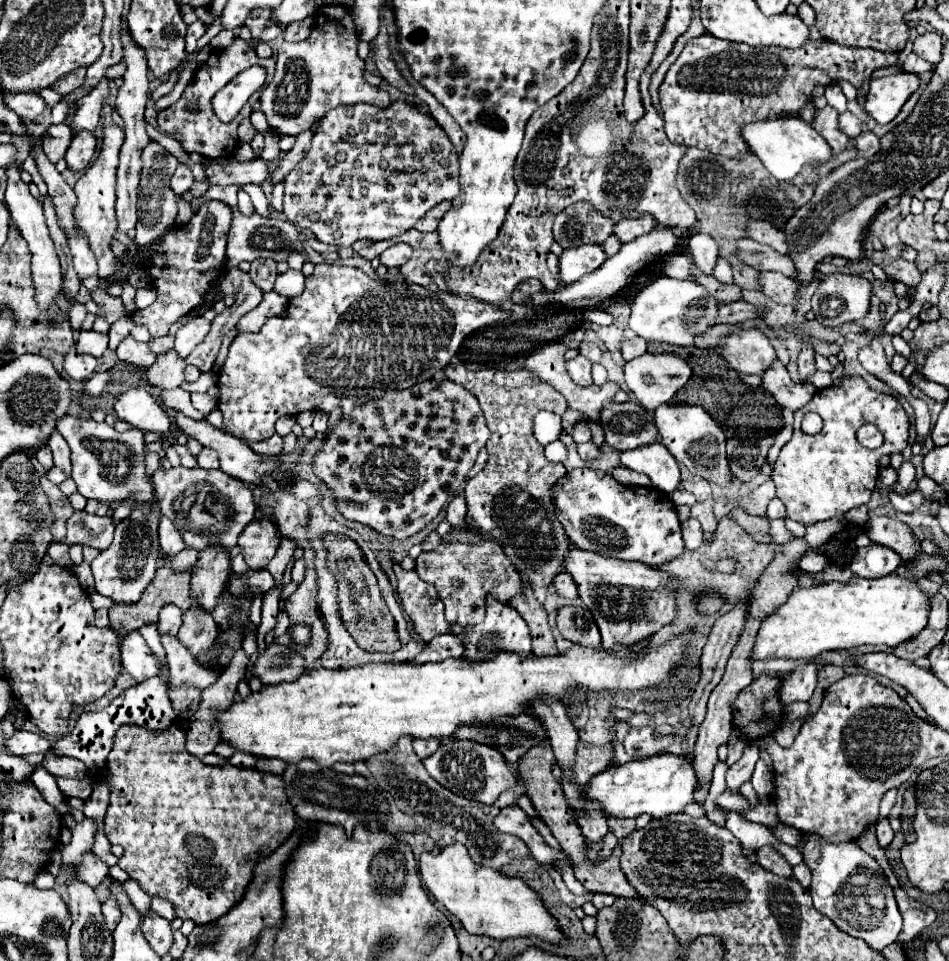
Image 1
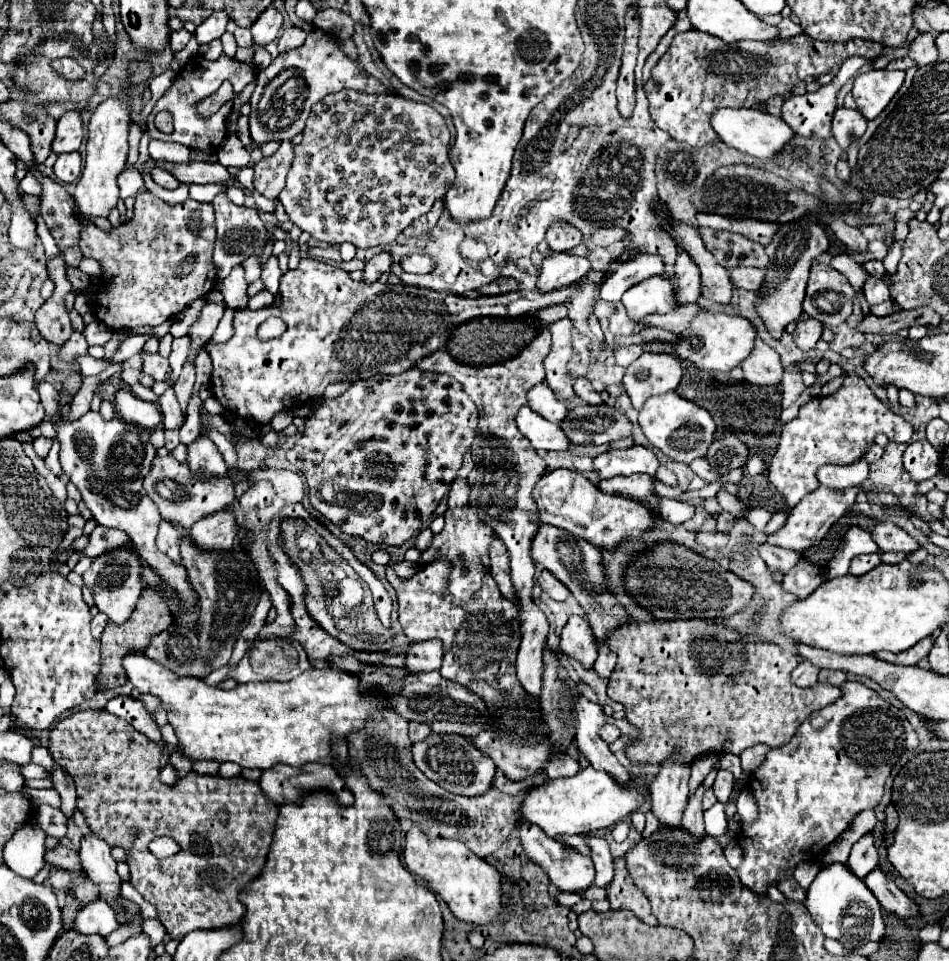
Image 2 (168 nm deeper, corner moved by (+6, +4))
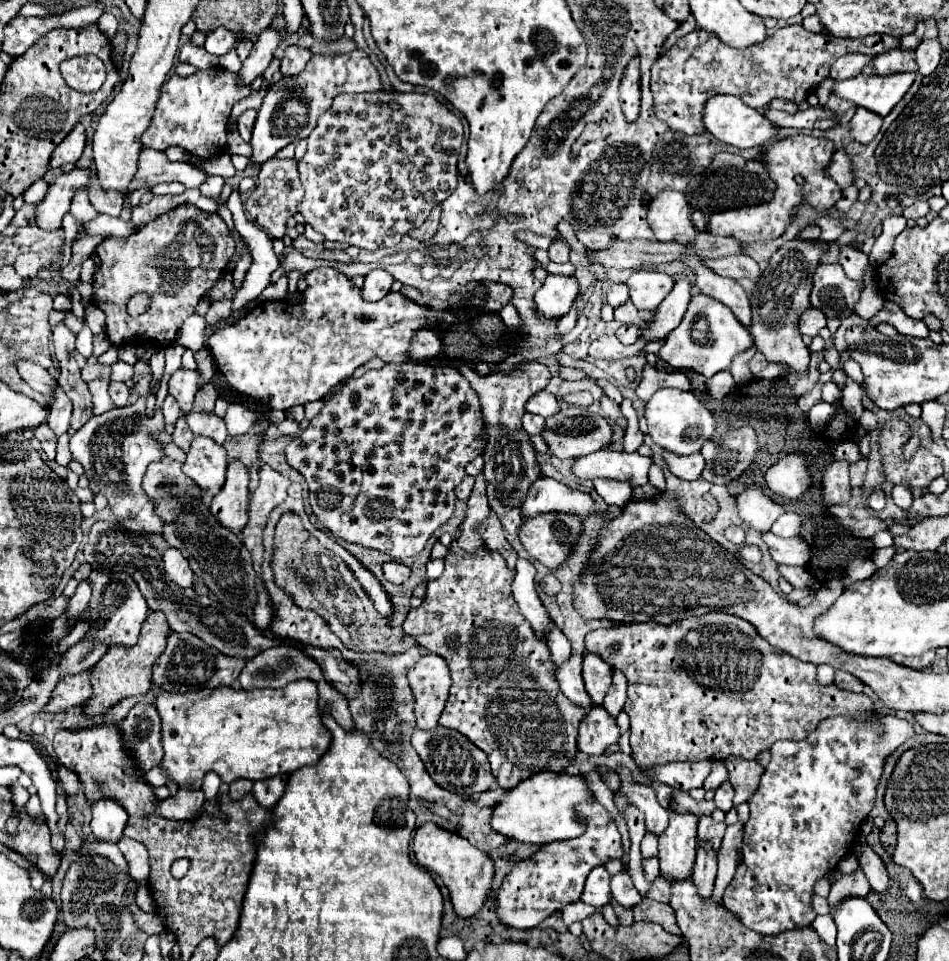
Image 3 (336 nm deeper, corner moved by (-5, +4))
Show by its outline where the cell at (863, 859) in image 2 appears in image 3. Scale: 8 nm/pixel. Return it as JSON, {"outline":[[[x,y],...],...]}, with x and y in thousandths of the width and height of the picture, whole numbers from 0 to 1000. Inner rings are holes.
{"outline":[[[907,903],[901,907],[901,909],[897,909],[897,912],[890,912],[890,909],[886,909],[886,914],[878,920],[878,924],[876,924],[876,930],[874,930],[874,943],[878,945],[882,939],[888,939],[890,934],[899,934],[899,932],[907,932],[907,934],[911,934],[914,930],[916,930],[916,926],[918,926],[918,922],[916,922],[916,918],[911,916],[911,909],[907,907]]]}

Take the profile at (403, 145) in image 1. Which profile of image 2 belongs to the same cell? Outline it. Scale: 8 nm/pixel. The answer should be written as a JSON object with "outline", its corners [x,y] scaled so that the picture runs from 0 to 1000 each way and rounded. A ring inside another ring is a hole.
{"outline":[[[360,94],[354,98],[344,100],[341,104],[337,104],[335,108],[331,108],[325,125],[322,125],[322,133],[320,133],[320,144],[318,148],[312,152],[310,156],[310,169],[306,173],[303,185],[301,185],[301,194],[295,200],[295,210],[301,216],[303,227],[320,241],[325,241],[329,248],[333,250],[341,250],[350,256],[354,254],[362,254],[362,252],[371,252],[375,258],[390,258],[390,256],[398,256],[398,254],[409,254],[413,250],[417,250],[417,246],[440,225],[449,223],[455,212],[459,208],[466,208],[468,202],[472,200],[472,196],[478,189],[478,175],[472,166],[472,150],[474,150],[474,137],[468,129],[468,123],[451,108],[445,106],[436,106],[430,104],[426,100],[419,98],[384,98],[384,96],[373,96],[373,94]]]}

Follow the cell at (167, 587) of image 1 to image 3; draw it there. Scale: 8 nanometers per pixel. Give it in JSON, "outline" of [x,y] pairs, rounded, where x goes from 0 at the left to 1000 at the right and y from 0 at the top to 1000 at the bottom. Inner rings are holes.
{"outline":[[[159,637],[149,653],[146,668],[140,674],[115,674],[113,676],[113,681],[102,689],[102,693],[96,699],[98,722],[96,722],[94,730],[90,733],[92,745],[109,745],[123,730],[157,720],[159,695],[165,689],[165,685],[174,678],[176,658],[178,658],[178,649],[176,649],[174,641],[170,641],[170,637]]]}

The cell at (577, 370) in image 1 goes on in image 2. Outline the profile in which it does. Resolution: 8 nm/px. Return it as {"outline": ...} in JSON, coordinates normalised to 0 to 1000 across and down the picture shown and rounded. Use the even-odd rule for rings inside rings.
{"outline":[[[615,391],[607,393],[607,398],[605,398],[605,406],[607,406],[607,410],[609,410],[613,416],[617,416],[620,420],[632,420],[632,418],[634,418],[632,410],[630,410],[630,408],[626,408],[626,404],[624,404],[622,395],[620,395],[620,393],[615,393]]]}

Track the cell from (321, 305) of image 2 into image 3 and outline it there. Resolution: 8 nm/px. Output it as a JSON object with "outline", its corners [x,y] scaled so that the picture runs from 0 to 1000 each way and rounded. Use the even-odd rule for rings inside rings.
{"outline":[[[351,279],[330,281],[321,287],[321,291],[326,300],[319,304],[319,314],[315,318],[298,323],[298,314],[275,314],[267,323],[258,325],[250,335],[231,337],[218,354],[227,381],[237,391],[241,402],[252,410],[281,418],[281,422],[290,427],[305,427],[313,420],[321,422],[323,418],[340,416],[353,402],[368,395],[372,387],[393,370],[399,370],[404,377],[431,375],[431,350],[439,345],[439,341],[460,337],[473,329],[471,323],[458,325],[450,318],[442,318],[429,312],[423,304],[410,304],[404,312],[389,316],[380,312],[380,302],[374,300],[364,285]]]}

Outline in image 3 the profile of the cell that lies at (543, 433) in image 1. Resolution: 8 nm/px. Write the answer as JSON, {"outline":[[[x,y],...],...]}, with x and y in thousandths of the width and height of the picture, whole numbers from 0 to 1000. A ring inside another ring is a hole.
{"outline":[[[553,431],[551,433],[551,447],[555,452],[570,452],[574,447],[574,439],[570,433],[564,433],[564,431]]]}

